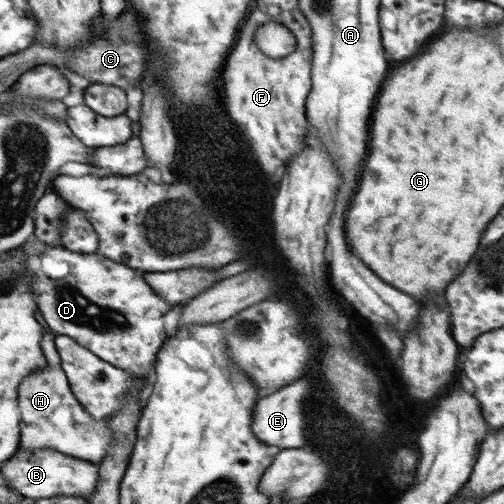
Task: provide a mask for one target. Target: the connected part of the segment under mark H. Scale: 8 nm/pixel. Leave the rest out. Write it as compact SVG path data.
M46 329L42 350L45 352L46 361L49 362L48 367L34 371L20 384L18 404L21 413L21 440L18 449L33 451L47 448L95 465L102 464L112 454L111 444L113 446L116 443L112 420L108 418L94 420L76 400L61 367L55 338L56 334Z

